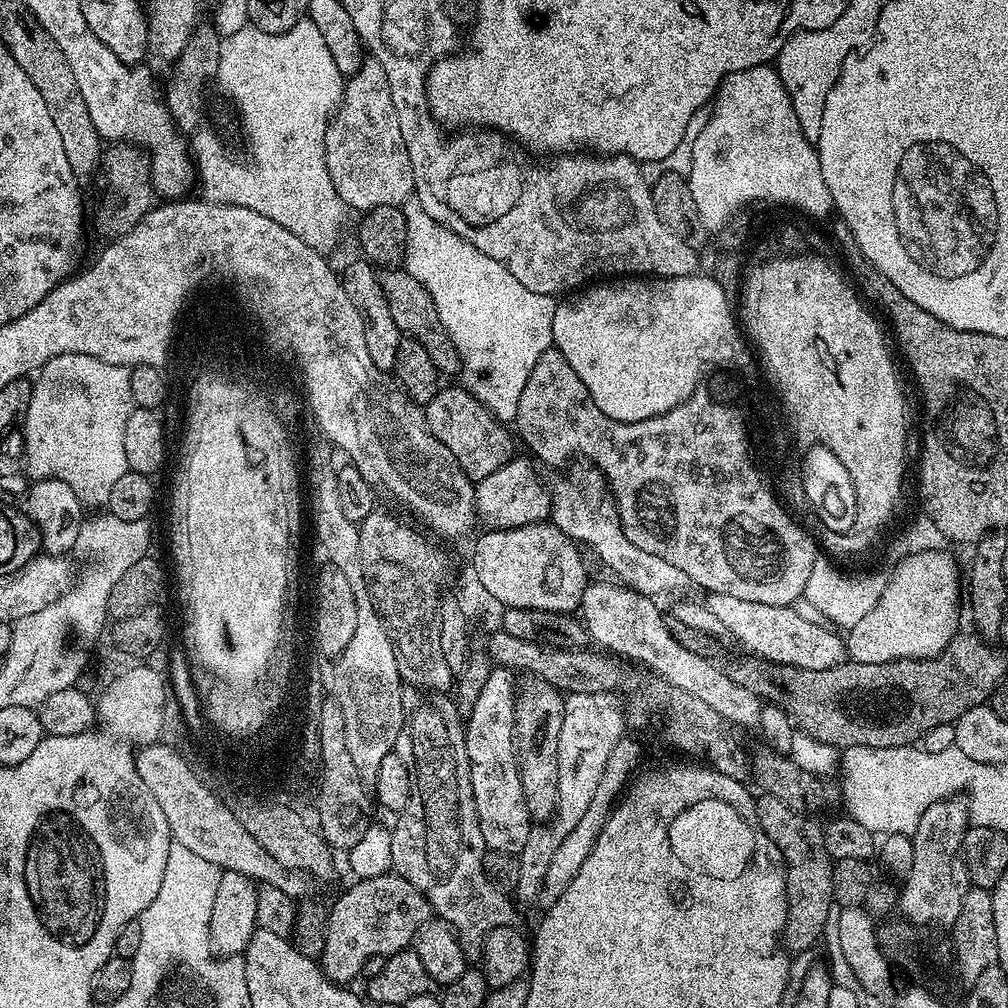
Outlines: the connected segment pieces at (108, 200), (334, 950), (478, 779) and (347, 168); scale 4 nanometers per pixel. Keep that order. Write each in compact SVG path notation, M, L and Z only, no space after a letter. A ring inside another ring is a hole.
M116 142L105 151L102 157L102 177L104 193L96 208L96 228L107 238L127 236L141 218L154 207L152 187L152 165L143 148L127 142Z
M389 870L371 876L365 880L357 879L333 904L328 908L328 925L326 926L326 946L318 957L318 963L324 970L324 975L334 984L341 986L351 985L352 979L359 977L363 970L363 964L371 955L393 956L395 952L405 951L415 941L420 933L420 927L433 919L434 913L427 898L414 886Z
M493 667L474 704L466 717L465 746L469 754L470 785L473 786L485 846L493 852L519 854L528 837L530 821L526 802L522 798L520 773L516 771L516 746L514 730L514 680L506 668Z
M365 59L364 65L347 77L344 97L328 121L324 149L334 190L349 209L360 208L366 213L378 206L400 206L413 195L410 154L406 154L406 142L402 142L386 70L376 60Z

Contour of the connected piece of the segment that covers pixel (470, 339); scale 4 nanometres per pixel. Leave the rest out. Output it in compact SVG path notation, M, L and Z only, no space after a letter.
M415 202L403 205L406 218L406 254L403 269L409 272L426 290L430 290L430 298L434 298L434 306L438 310L438 318L442 318L442 326L446 326L446 334L454 342L460 355L462 384L478 402L482 402L501 420L515 421L518 414L518 398L522 398L522 386L526 386L526 378L530 378L530 370L534 370L534 362L544 352L553 347L552 331L554 330L554 314L557 301L546 294L534 294L534 290L526 290L502 262L494 262L482 250L478 250L470 242L454 234L446 226L434 222L430 214Z

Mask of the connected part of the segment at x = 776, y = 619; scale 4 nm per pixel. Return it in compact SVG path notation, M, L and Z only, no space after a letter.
M717 592L707 597L706 605L722 622L728 636L732 635L746 651L752 652L748 654L770 665L830 670L830 666L845 663L845 637L823 623L811 624L795 607L766 606L762 602L746 602L742 598L730 598L730 594Z

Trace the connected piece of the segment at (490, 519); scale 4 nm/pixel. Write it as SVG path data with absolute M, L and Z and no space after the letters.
M513 458L498 466L494 474L486 474L486 478L475 481L476 514L481 525L489 529L517 528L538 524L551 517L552 493L549 485L540 481L539 474L532 469L533 461L528 460Z

